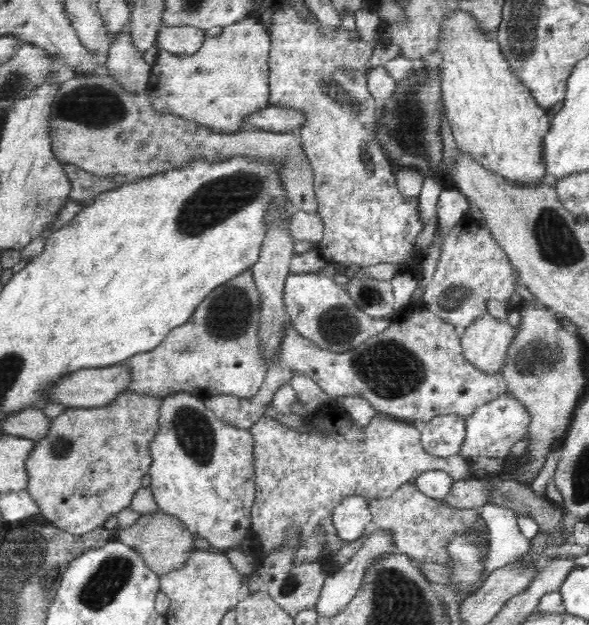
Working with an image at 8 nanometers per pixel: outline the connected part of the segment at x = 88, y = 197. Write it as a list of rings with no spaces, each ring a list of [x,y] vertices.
[[[63,163],[64,172],[71,179],[71,194],[69,200],[87,205],[94,197],[103,192],[122,186],[128,182],[128,176],[122,174],[106,174],[98,176],[95,173],[84,172],[82,168]]]

